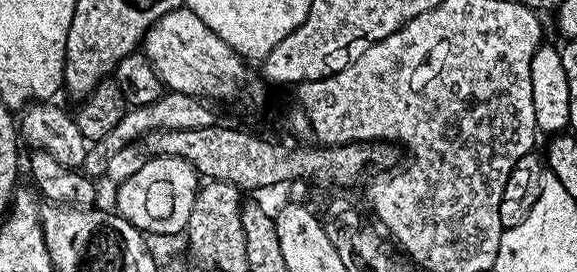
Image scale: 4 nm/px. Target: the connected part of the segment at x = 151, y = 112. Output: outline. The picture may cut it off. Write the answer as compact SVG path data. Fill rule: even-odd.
M167 90L153 104L132 106L123 113L121 120L117 120L117 124L110 132L105 132L105 136L101 136L101 140L88 145L82 173L92 180L102 179L106 172L106 162L115 152L136 143L154 130L184 130L214 126L217 122L214 108L216 109L210 101L176 90Z

